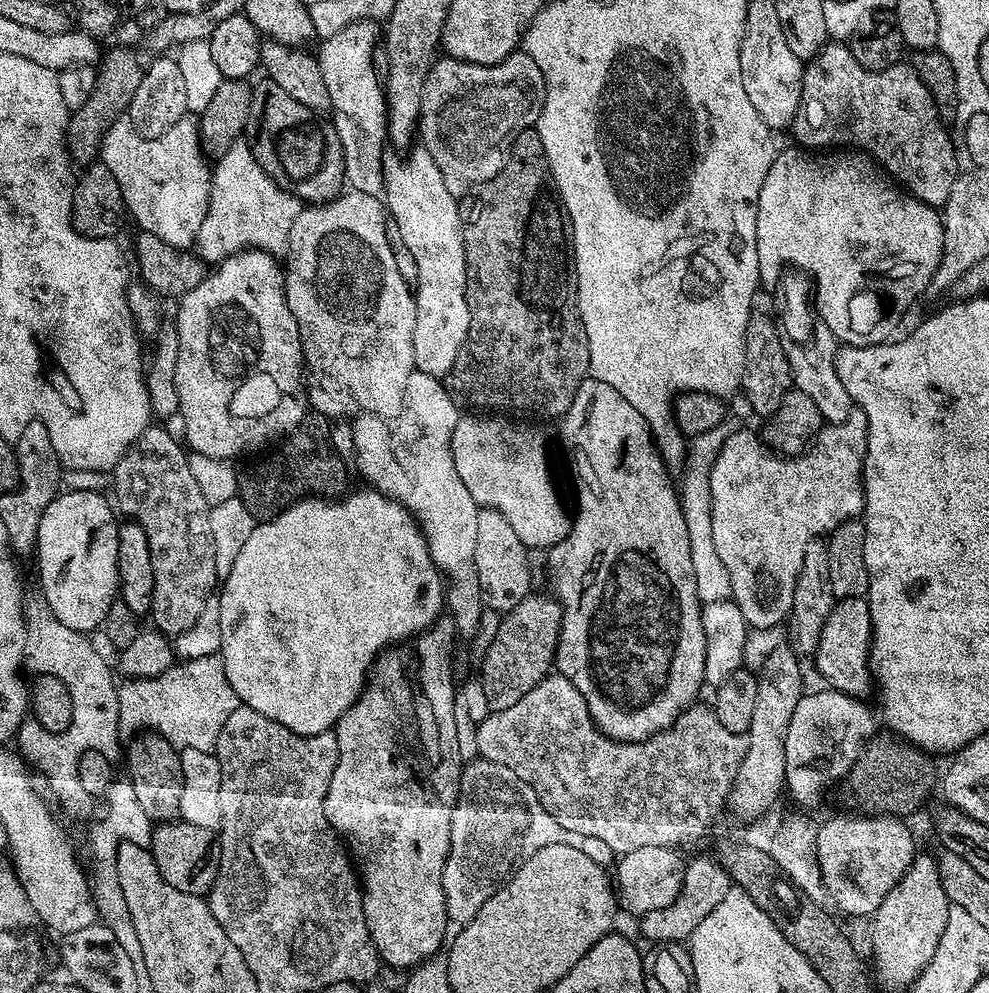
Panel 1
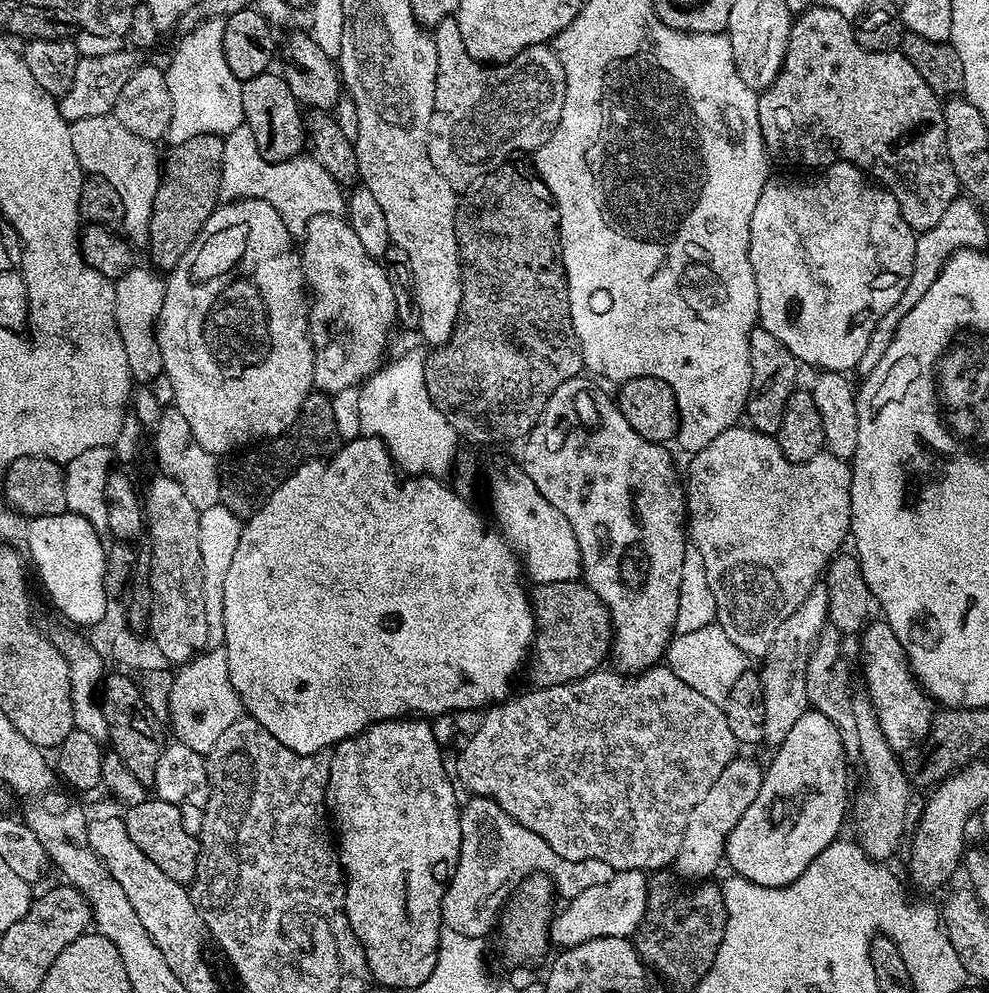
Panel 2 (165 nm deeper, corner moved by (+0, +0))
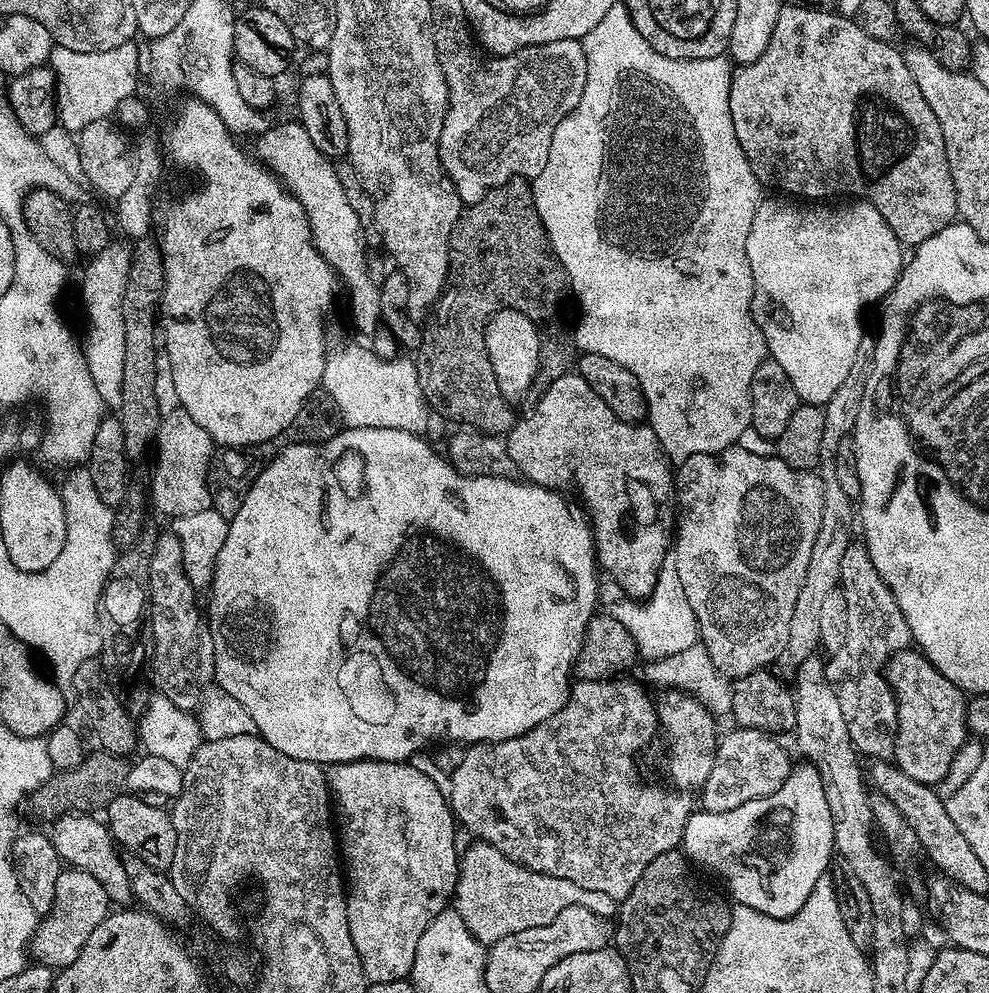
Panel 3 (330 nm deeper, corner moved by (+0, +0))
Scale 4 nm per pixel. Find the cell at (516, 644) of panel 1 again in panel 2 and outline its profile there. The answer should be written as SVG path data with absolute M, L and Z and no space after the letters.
M580 580L550 582L539 585L535 591L536 639L526 676L528 672L536 688L549 688L573 684L597 671L614 648L612 619L602 598L598 598L598 594Z

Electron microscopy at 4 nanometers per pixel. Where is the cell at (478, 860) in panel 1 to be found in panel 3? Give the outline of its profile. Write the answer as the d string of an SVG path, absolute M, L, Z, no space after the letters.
M472 842L465 852L463 849L459 861L460 876L456 880L454 907L462 922L466 922L466 930L470 930L476 941L485 946L506 938L506 934L546 926L546 922L554 922L566 906L586 906L586 910L594 910L594 914L609 918L618 912L618 902L610 898L610 894L586 890L566 878L554 878L524 868L506 858L502 850L483 842Z

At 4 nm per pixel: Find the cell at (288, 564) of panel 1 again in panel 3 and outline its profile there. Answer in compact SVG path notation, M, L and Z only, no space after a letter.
M345 427L345 428L344 428L344 429L343 429L343 430L342 430L342 431L340 431L340 433L338 433L338 434L337 434L337 436L335 436L335 437L334 437L334 438L330 438L330 439L329 439L329 440L327 440L327 441L326 441L326 442L322 442L322 443L321 443L321 444L289 444L289 445L287 445L287 446L284 446L284 447L281 447L281 448L280 448L280 449L279 449L279 451L277 451L277 453L276 453L276 455L275 455L275 456L273 456L273 457L272 457L272 459L271 459L271 460L269 460L269 461L268 461L268 463L267 463L267 464L265 464L265 466L264 466L264 468L263 468L263 469L262 469L262 470L261 470L261 472L260 472L260 473L259 473L259 474L258 474L258 478L257 478L257 479L256 479L256 480L255 480L255 482L254 482L254 483L252 483L252 485L251 485L251 486L250 486L250 490L249 490L249 491L248 491L248 493L247 493L247 494L246 494L246 498L245 498L245 499L244 499L244 501L243 501L243 502L242 502L242 506L241 506L241 507L240 507L240 509L239 509L239 510L238 510L238 514L234 514L234 515L233 515L233 516L231 516L231 518L230 518L230 519L229 519L229 522L228 522L228 533L227 533L227 534L226 534L226 542L225 542L225 543L223 543L223 545L222 545L222 551L220 551L220 552L219 552L219 553L218 553L218 562L217 562L217 563L216 563L216 570L215 570L215 572L214 572L214 578L213 578L213 579L212 579L212 587L211 587L211 589L210 589L210 595L209 595L209 596L208 596L208 597L207 597L207 599L208 599L208 598L209 598L209 600L208 600L208 608L207 608L207 604L206 604L206 612L207 612L207 615L208 615L208 612L209 612L209 614L210 614L210 615L212 615L212 617L210 617L210 618L209 618L209 620L208 620L208 617L207 617L207 620L206 620L206 628L207 628L207 631L208 631L208 628L209 628L209 630L210 630L210 631L212 631L212 672L213 672L213 674L214 674L214 675L216 675L216 680L214 680L214 684L215 684L215 687L218 687L218 688L221 688L221 689L222 689L222 690L226 690L226 694L230 694L230 698L234 698L234 699L235 699L235 700L237 700L237 701L238 701L238 702L242 702L242 710L246 710L246 714L250 714L250 718L254 718L254 726L255 726L255 727L256 727L256 731L257 731L257 733L258 733L258 734L259 734L259 735L260 735L260 736L261 736L261 737L262 737L262 739L263 739L263 740L265 740L265 741L266 741L266 742L270 742L270 746L274 746L274 750L282 750L282 754L290 754L290 758L298 758L298 759L299 759L299 760L305 760L305 761L306 761L306 762L314 762L314 763L315 763L315 764L319 764L319 765L321 765L321 766L327 766L327 765L330 765L330 764L345 764L345 763L346 763L346 762L350 762L350 761L351 761L351 760L398 760L398 761L401 761L401 762L408 762L408 761L411 761L411 760L412 760L412 759L413 759L413 757L412 757L412 755L414 755L414 754L415 754L415 752L420 752L420 751L422 751L422 750L423 750L423 748L424 748L424 747L426 747L426 746L427 746L427 744L428 744L428 743L430 743L430 742L431 742L431 740L440 740L440 741L436 741L436 742L455 742L455 743L457 743L457 744L459 744L459 745L461 745L461 746L471 746L471 745L474 745L474 744L497 744L497 743L498 743L498 742L502 742L502 741L503 741L503 740L509 740L509 739L510 739L510 738L518 738L518 737L519 737L519 736L521 736L521 735L522 735L522 734L526 734L526 733L527 733L527 732L529 732L529 731L530 731L530 730L534 730L534 726L538 726L538 725L539 725L539 724L541 724L541 723L542 723L542 722L546 722L546 718L554 718L554 714L558 714L558 710L562 710L562 706L563 706L563 705L564 705L564 704L565 704L565 703L566 703L566 701L567 701L567 700L568 700L568 694L569 694L569 691L570 691L570 685L571 685L571 684L572 684L572 683L573 683L573 680L574 680L574 669L575 669L575 666L576 666L576 660L577 660L577 659L578 659L578 658L579 658L579 657L580 657L580 654L581 654L581 652L583 652L583 650L584 650L584 636L585 636L585 634L586 634L586 633L587 633L587 632L588 632L588 624L589 624L589 622L590 622L590 621L592 621L592 617L593 617L593 616L595 616L595 615L597 615L597 612L598 612L598 601L599 601L599 598L600 598L600 590L601 590L601 587L602 587L602 581L600 581L600 580L599 580L599 578L598 578L598 577L596 577L596 572L597 572L597 573L598 573L598 559L597 559L597 552L596 552L596 539L595 539L595 538L593 538L593 536L592 536L592 526L591 526L591 523L590 523L590 521L589 521L589 519L588 519L588 517L587 517L587 515L586 515L586 513L585 513L585 511L584 511L584 509L583 509L583 507L581 507L581 505L580 505L580 504L579 504L579 503L576 503L576 502L573 502L573 504L571 504L571 502L570 502L570 501L568 501L568 500L567 500L567 498L566 498L566 497L564 497L564 495L565 495L565 493L564 493L564 492L563 492L563 491L560 491L560 490L557 490L557 489L554 489L554 488L543 488L543 487L542 487L542 486L540 486L540 485L538 485L538 484L530 484L530 483L528 483L528 481L527 481L527 480L525 480L525 479L523 479L523 478L513 478L513 477L512 477L512 476L511 476L511 475L483 475L483 476L467 476L467 475L466 475L466 474L464 474L464 473L459 473L459 472L458 472L458 470L457 470L457 469L456 469L456 468L455 468L455 466L454 466L454 465L452 465L452 464L450 464L450 463L449 463L449 461L448 461L448 460L447 460L447 459L445 459L445 457L444 457L444 456L443 456L443 455L441 455L441 453L440 453L440 456L441 456L441 457L440 457L440 456L439 456L439 454L438 454L438 453L436 453L436 452L435 452L435 450L437 450L437 449L436 449L436 448L435 448L435 447L433 447L433 445L432 445L432 444L431 444L431 443L429 443L429 442L428 442L428 440L426 440L426 439L425 439L425 437L424 437L424 436L423 436L423 435L420 435L420 434L417 434L417 433L414 433L414 432L407 432L407 431L406 431L406 430L394 430L394 429L393 429L393 428L349 428L349 427Z

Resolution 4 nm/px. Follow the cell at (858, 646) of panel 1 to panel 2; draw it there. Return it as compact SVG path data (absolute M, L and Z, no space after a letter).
M883 618L875 620L865 627L859 637L860 660L864 663L863 687L872 699L878 726L882 726L886 742L890 742L890 746L897 754L908 754L923 741L932 728L934 701L912 673L906 650L902 642L898 642L898 634L894 634L887 620Z

